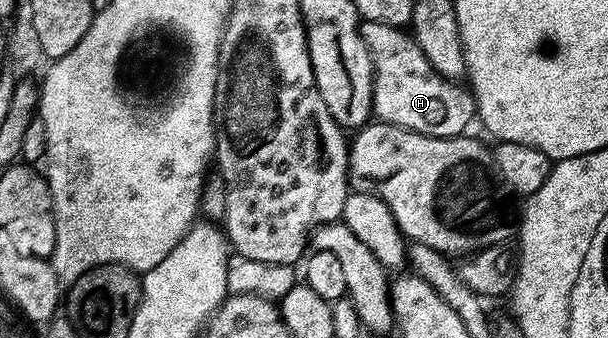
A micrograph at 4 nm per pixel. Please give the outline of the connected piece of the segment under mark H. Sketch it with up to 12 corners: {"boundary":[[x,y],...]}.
{"boundary":[[360,22],[378,122],[460,137],[473,94],[404,28]]}

